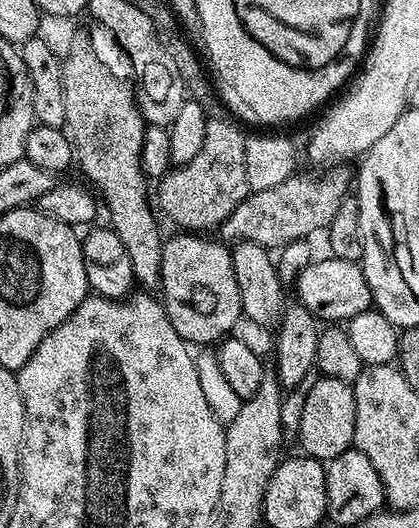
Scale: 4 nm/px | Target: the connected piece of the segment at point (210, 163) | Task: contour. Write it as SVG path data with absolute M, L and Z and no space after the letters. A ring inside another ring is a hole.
M231 120L211 121L206 123L206 143L202 143L202 151L198 151L198 155L194 155L194 159L190 159L190 163L173 168L165 177L159 178L160 185L160 205L158 201L158 209L161 214L165 213L174 224L180 225L184 231L212 231L215 230L223 221L234 211L234 207L238 207L238 203L242 203L242 199L246 199L250 192L248 188L248 176L246 175L246 147L244 146L245 134L240 133L241 126L239 124L231 125Z

